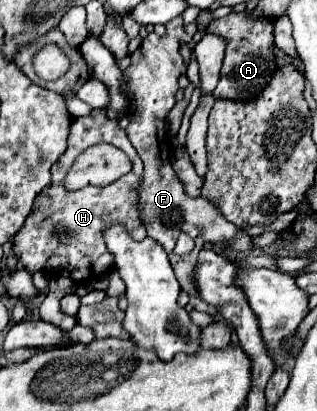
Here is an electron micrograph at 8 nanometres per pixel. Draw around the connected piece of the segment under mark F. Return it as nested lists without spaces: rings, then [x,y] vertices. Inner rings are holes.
[[[176,17],[170,23],[166,23],[164,37],[160,37],[156,33],[148,33],[148,37],[142,41],[142,45],[132,53],[132,63],[128,67],[128,79],[126,79],[130,85],[130,97],[132,97],[129,109],[128,137],[144,161],[144,183],[140,187],[140,211],[142,211],[144,227],[148,229],[148,237],[158,241],[164,247],[164,251],[168,253],[170,265],[176,273],[181,289],[189,295],[197,296],[194,269],[196,269],[196,259],[198,259],[198,254],[204,243],[216,242],[239,252],[253,248],[252,237],[244,233],[244,230],[234,227],[230,221],[226,221],[222,217],[222,213],[210,201],[206,201],[202,197],[198,197],[198,199],[188,197],[184,191],[184,185],[172,171],[172,165],[170,165],[172,145],[166,137],[164,119],[176,103],[178,77],[184,75],[184,71],[186,71],[186,65],[182,63],[180,47],[184,43],[192,41],[192,37],[184,31],[184,25],[176,27],[176,23],[182,23],[182,17]],[[180,231],[186,231],[196,241],[196,247],[188,255],[172,253]]]

